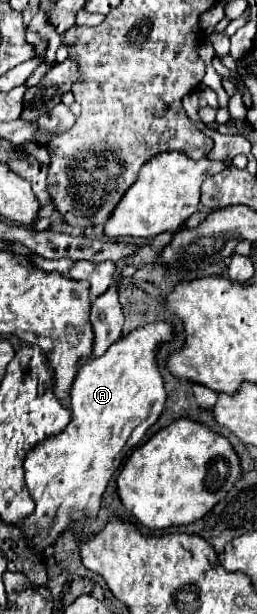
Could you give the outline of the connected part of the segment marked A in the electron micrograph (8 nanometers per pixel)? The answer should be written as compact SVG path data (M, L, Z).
M150 322L142 324L130 334L122 336L116 344L112 344L106 354L100 358L92 358L84 362L76 374L76 380L70 388L70 404L72 404L72 420L66 430L54 438L46 438L40 442L32 452L28 452L24 470L26 470L26 488L36 502L36 510L22 522L22 534L28 538L30 546L36 550L44 550L54 544L54 540L62 534L62 530L74 520L74 514L96 516L100 510L102 494L118 470L122 460L132 452L140 440L144 438L146 430L156 424L164 410L166 390L164 380L156 362L158 348L174 340L174 324L172 322Z

